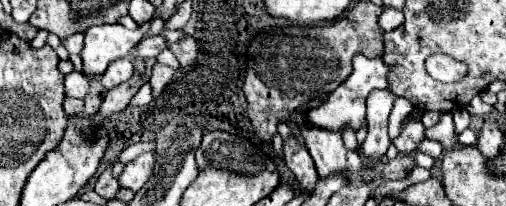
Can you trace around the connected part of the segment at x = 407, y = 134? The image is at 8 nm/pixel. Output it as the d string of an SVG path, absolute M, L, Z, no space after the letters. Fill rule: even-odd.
M410 120L400 135L392 140L395 147L404 155L415 150L425 137L425 126L419 120Z

